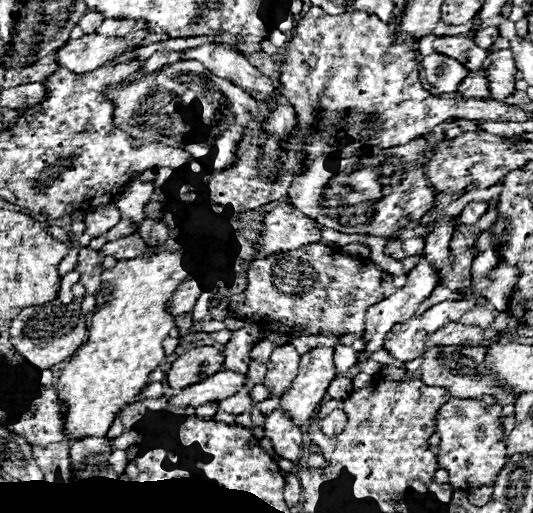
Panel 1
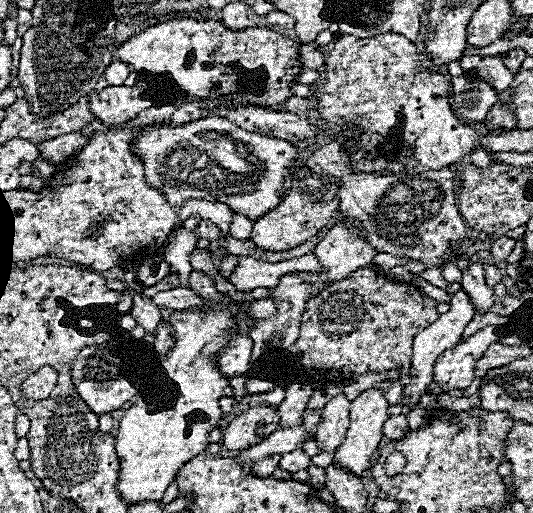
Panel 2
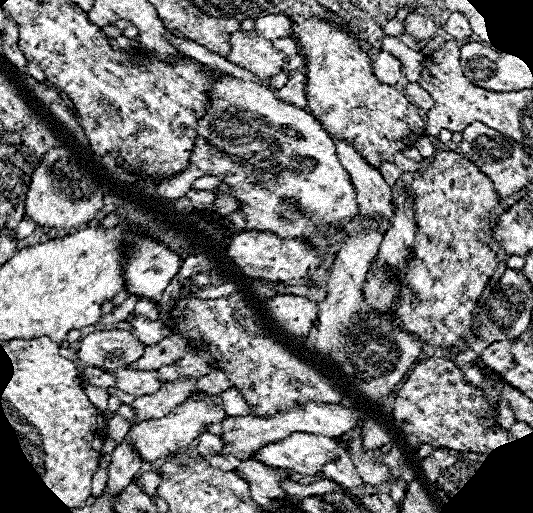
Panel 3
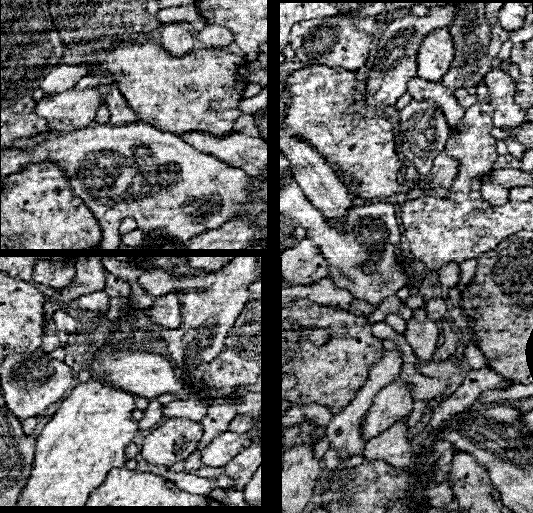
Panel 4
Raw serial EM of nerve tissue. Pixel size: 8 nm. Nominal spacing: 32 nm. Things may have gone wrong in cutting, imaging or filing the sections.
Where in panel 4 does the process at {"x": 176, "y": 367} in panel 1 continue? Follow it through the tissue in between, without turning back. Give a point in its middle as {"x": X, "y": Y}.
{"x": 178, "y": 438}

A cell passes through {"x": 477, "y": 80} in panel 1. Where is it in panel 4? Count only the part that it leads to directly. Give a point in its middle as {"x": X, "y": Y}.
{"x": 446, "y": 167}

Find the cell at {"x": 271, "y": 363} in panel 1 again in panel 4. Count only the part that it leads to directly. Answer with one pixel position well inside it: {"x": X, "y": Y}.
{"x": 241, "y": 469}

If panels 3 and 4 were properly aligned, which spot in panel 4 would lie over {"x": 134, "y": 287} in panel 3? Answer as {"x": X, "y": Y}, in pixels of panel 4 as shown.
{"x": 148, "y": 391}

